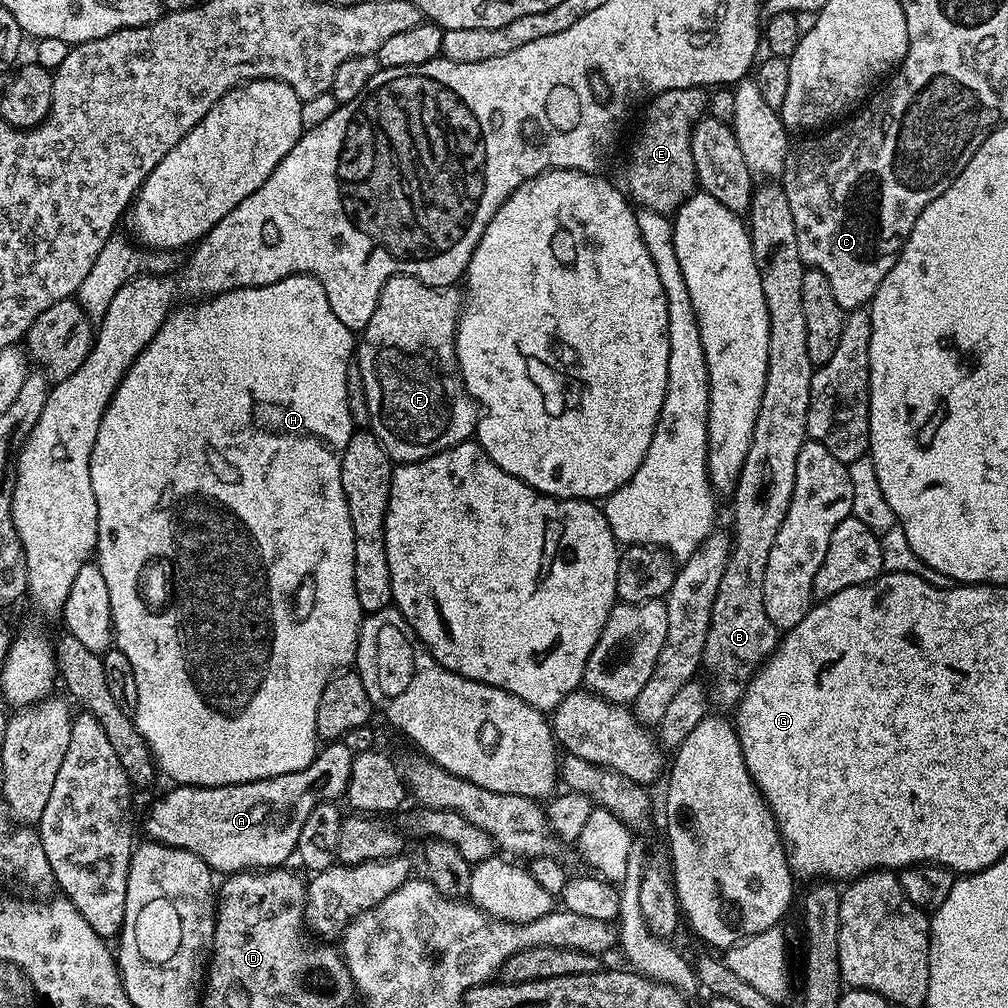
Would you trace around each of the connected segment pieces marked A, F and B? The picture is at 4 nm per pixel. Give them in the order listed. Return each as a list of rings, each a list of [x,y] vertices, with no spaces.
[[[328,742],[317,751],[310,766],[294,770],[290,774],[213,788],[202,788],[199,784],[172,786],[165,796],[158,797],[149,806],[148,813],[144,816],[144,832],[148,835],[145,837],[157,844],[165,844],[171,848],[183,847],[188,852],[195,852],[216,874],[279,869],[287,865],[284,863],[288,859],[293,859],[298,834],[302,834],[302,826],[306,826],[310,810],[325,802],[339,801],[339,796],[341,799],[347,793],[353,755],[353,749],[348,749],[344,742]]]
[[[391,276],[382,286],[380,297],[378,298],[378,306],[358,340],[358,367],[360,369],[360,377],[364,383],[364,389],[366,390],[370,431],[379,438],[380,444],[387,450],[388,455],[392,457],[393,461],[409,464],[415,460],[427,460],[442,450],[452,448],[456,444],[461,444],[475,433],[476,421],[478,419],[478,405],[464,388],[462,374],[458,366],[458,358],[456,357],[456,323],[460,320],[461,311],[462,292],[456,286],[451,288],[431,288],[422,282],[418,282],[413,276]]]
[[[764,182],[752,193],[752,205],[748,207],[746,213],[746,224],[750,246],[754,250],[754,262],[758,266],[758,274],[762,278],[762,294],[766,294],[766,314],[770,322],[770,342],[768,343],[768,365],[766,366],[766,386],[762,390],[762,406],[758,410],[758,418],[754,422],[754,434],[750,442],[750,450],[746,450],[746,462],[742,462],[740,477],[734,489],[732,500],[732,524],[736,527],[734,533],[734,543],[731,545],[731,553],[725,564],[722,573],[722,580],[718,585],[717,597],[714,598],[713,612],[710,614],[709,633],[706,634],[705,650],[703,656],[703,671],[708,671],[708,676],[712,679],[710,692],[720,704],[735,706],[744,697],[744,690],[748,687],[752,677],[755,676],[761,666],[767,662],[768,657],[776,650],[778,643],[778,630],[774,622],[770,622],[770,614],[766,614],[766,602],[764,601],[764,583],[766,582],[766,562],[770,562],[770,546],[774,546],[774,538],[778,538],[778,530],[782,530],[782,518],[786,518],[786,510],[790,510],[790,498],[794,494],[794,478],[798,470],[798,450],[802,450],[804,441],[808,439],[808,427],[806,418],[810,410],[810,382],[814,366],[810,362],[810,354],[806,350],[806,318],[802,315],[802,278],[806,271],[806,265],[798,254],[798,230],[794,230],[794,214],[790,211],[790,198],[786,198],[786,190],[783,183]]]

